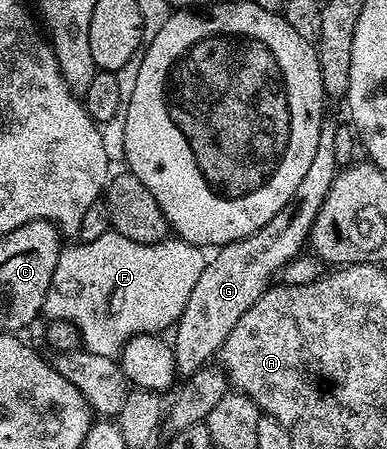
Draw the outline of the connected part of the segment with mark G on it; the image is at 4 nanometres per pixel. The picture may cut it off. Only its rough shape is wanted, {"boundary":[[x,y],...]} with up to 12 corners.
{"boundary":[[335,122],[290,202],[207,260],[172,348],[213,362],[240,315],[307,248],[340,172]]}

